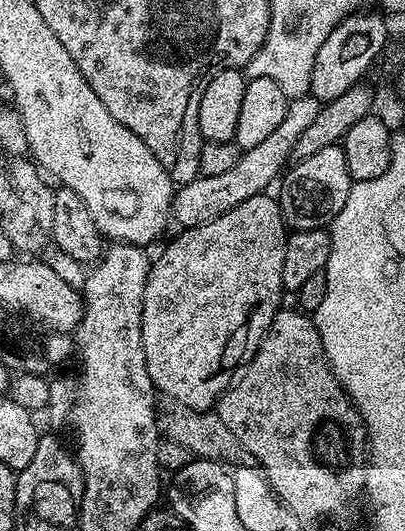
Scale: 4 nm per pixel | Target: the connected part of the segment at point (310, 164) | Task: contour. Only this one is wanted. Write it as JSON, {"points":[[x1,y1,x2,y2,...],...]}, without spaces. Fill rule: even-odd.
{"points":[[342,144,330,145,314,155,309,155,309,159,294,162,286,170,282,181,283,190,277,193,277,200,283,208,283,220,291,231,330,226,341,207,345,207,345,199,349,199,349,191,353,184,349,175,349,163,345,163]]}

